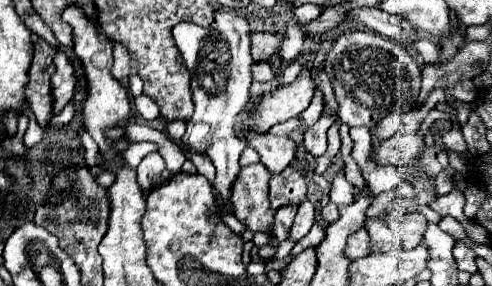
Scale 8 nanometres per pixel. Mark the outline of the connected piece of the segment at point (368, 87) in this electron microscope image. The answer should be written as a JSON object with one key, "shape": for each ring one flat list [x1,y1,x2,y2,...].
{"shape":[[353,30,341,34,325,60,325,72,331,78,337,102,339,102,339,120,349,126,373,126,373,122,385,118,391,112,409,112,419,96,421,88,421,66,405,50,401,42,385,38,371,30]]}

